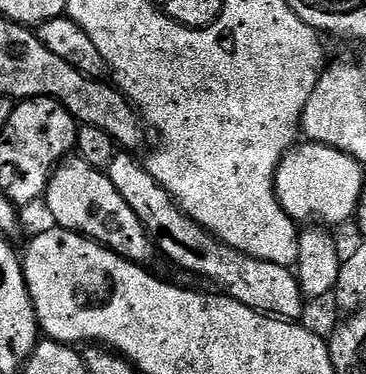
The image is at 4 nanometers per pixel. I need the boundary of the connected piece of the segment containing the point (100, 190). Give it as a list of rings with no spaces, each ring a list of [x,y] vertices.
[[[65,157],[60,160],[52,172],[52,180],[48,182],[47,203],[48,211],[52,214],[51,222],[55,226],[85,235],[87,239],[101,243],[109,251],[132,263],[151,264],[154,244],[148,238],[148,231],[142,221],[138,221],[134,209],[122,201],[122,193],[114,189],[114,181],[110,181],[105,172],[94,169],[85,159]]]

